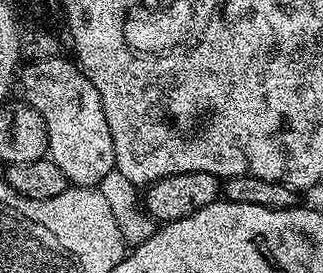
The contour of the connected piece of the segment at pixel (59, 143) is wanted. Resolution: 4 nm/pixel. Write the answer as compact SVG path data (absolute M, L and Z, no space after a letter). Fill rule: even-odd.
M58 55L30 62L21 73L22 96L35 108L36 114L45 119L45 131L49 135L48 154L51 161L65 171L68 182L75 187L99 187L115 169L113 135L109 135L109 123L97 87L93 87L74 60L66 61L64 57Z

